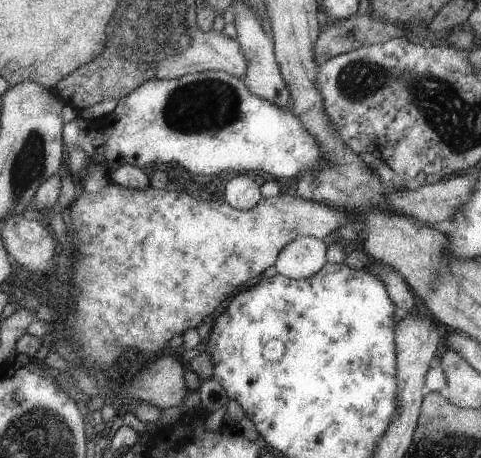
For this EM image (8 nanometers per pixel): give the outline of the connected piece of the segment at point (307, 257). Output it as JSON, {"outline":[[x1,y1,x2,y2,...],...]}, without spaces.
{"outline":[[303,236,289,242,274,263,276,273,302,280,316,274,325,263,325,243,321,238]]}

